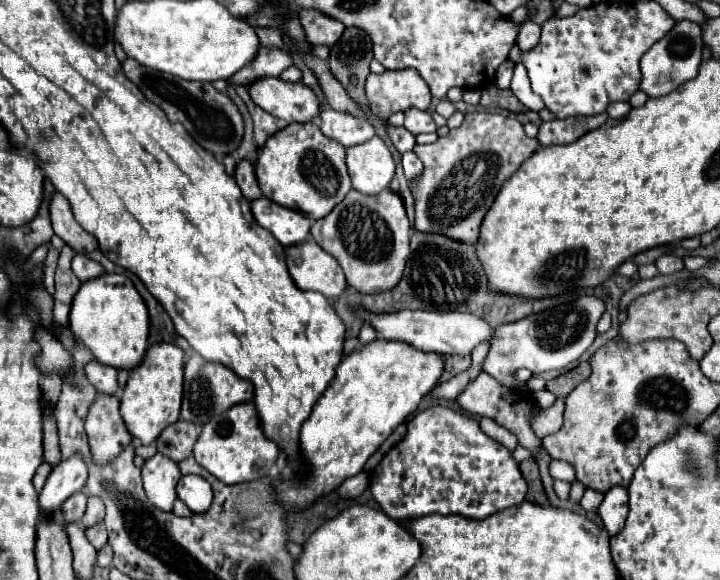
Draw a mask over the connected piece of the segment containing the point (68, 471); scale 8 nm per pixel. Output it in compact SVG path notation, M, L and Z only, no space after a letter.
M74 453L70 459L60 461L58 467L52 469L40 493L40 509L44 513L58 511L66 497L74 495L86 485L86 479L88 479L88 465L84 463L80 453Z

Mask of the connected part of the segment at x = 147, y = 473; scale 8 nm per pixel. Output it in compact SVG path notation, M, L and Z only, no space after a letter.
M160 453L144 461L142 481L144 481L144 491L150 503L162 511L172 511L174 501L178 499L176 483L180 481L180 477L182 473L178 465Z

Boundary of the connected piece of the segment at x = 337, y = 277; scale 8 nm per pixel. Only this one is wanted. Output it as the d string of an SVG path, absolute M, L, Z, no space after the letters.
M312 239L286 247L286 263L302 291L318 291L328 299L338 299L346 289L346 277L338 261Z

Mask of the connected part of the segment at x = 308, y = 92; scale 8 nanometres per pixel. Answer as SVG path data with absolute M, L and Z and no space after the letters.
M266 77L248 87L254 103L286 123L308 123L320 115L316 93L302 83L286 83L278 77Z

